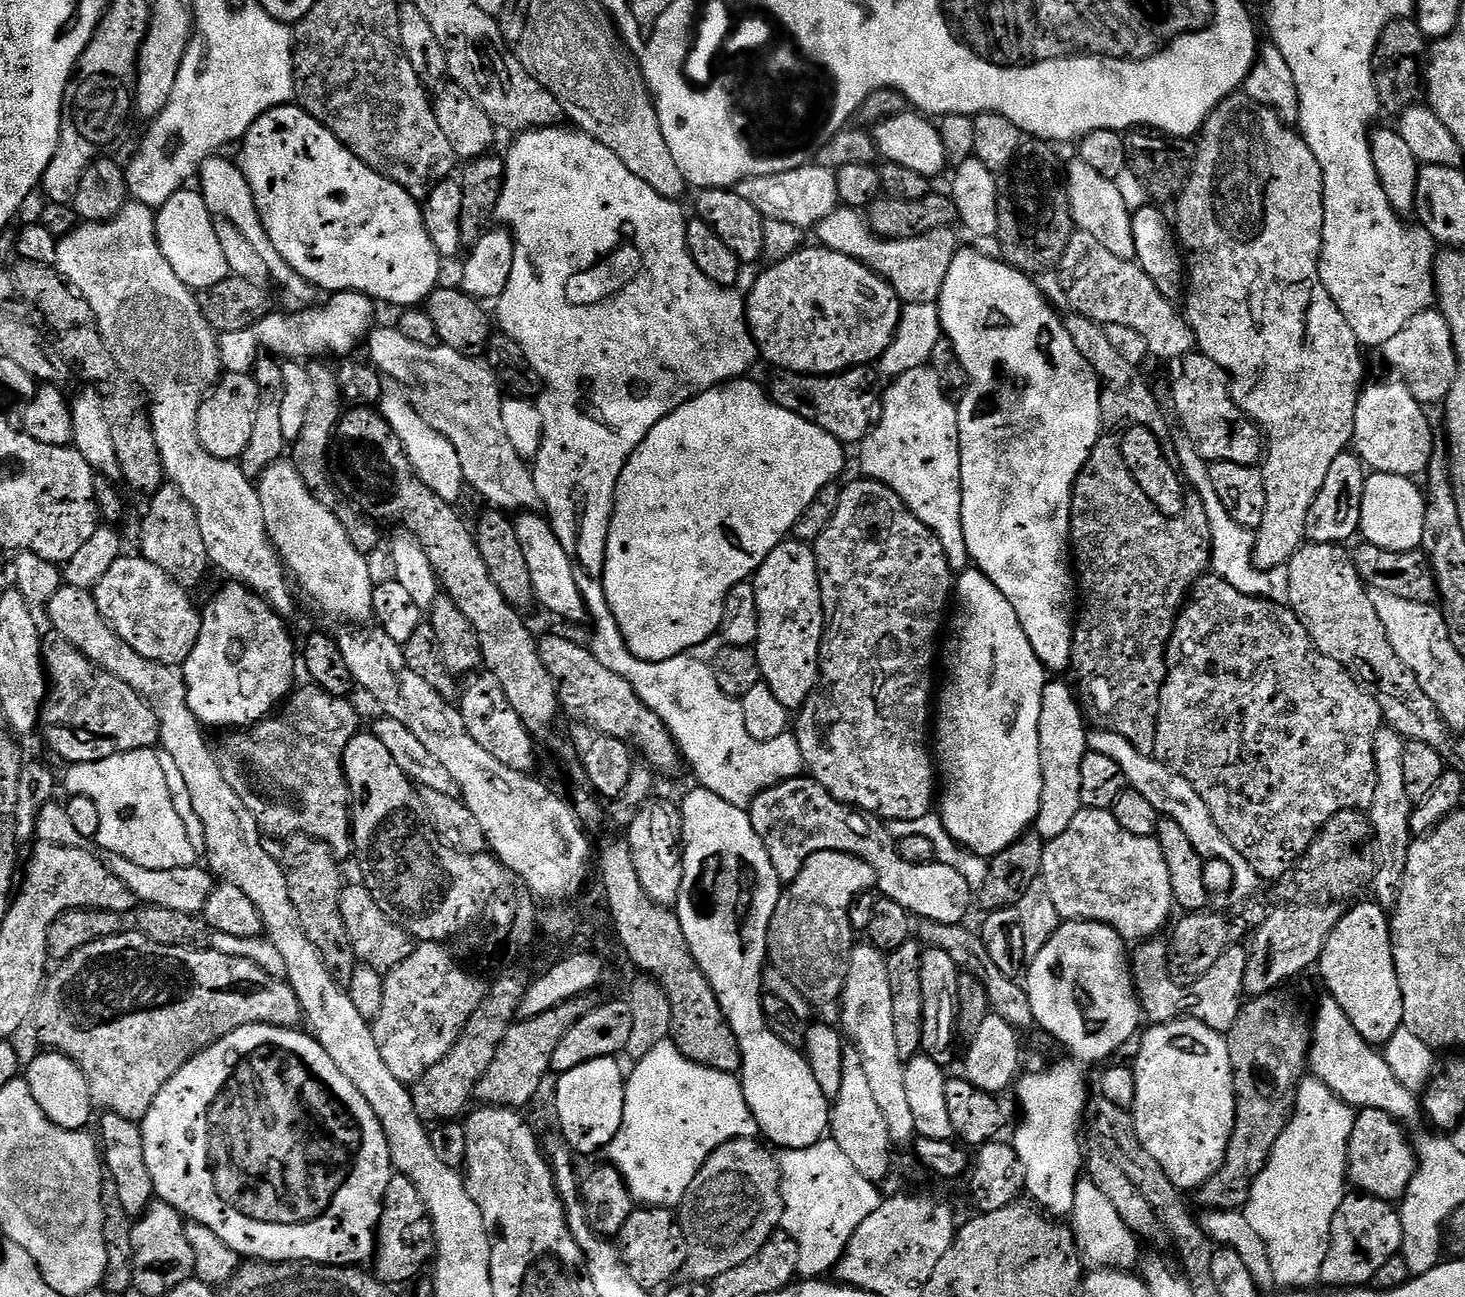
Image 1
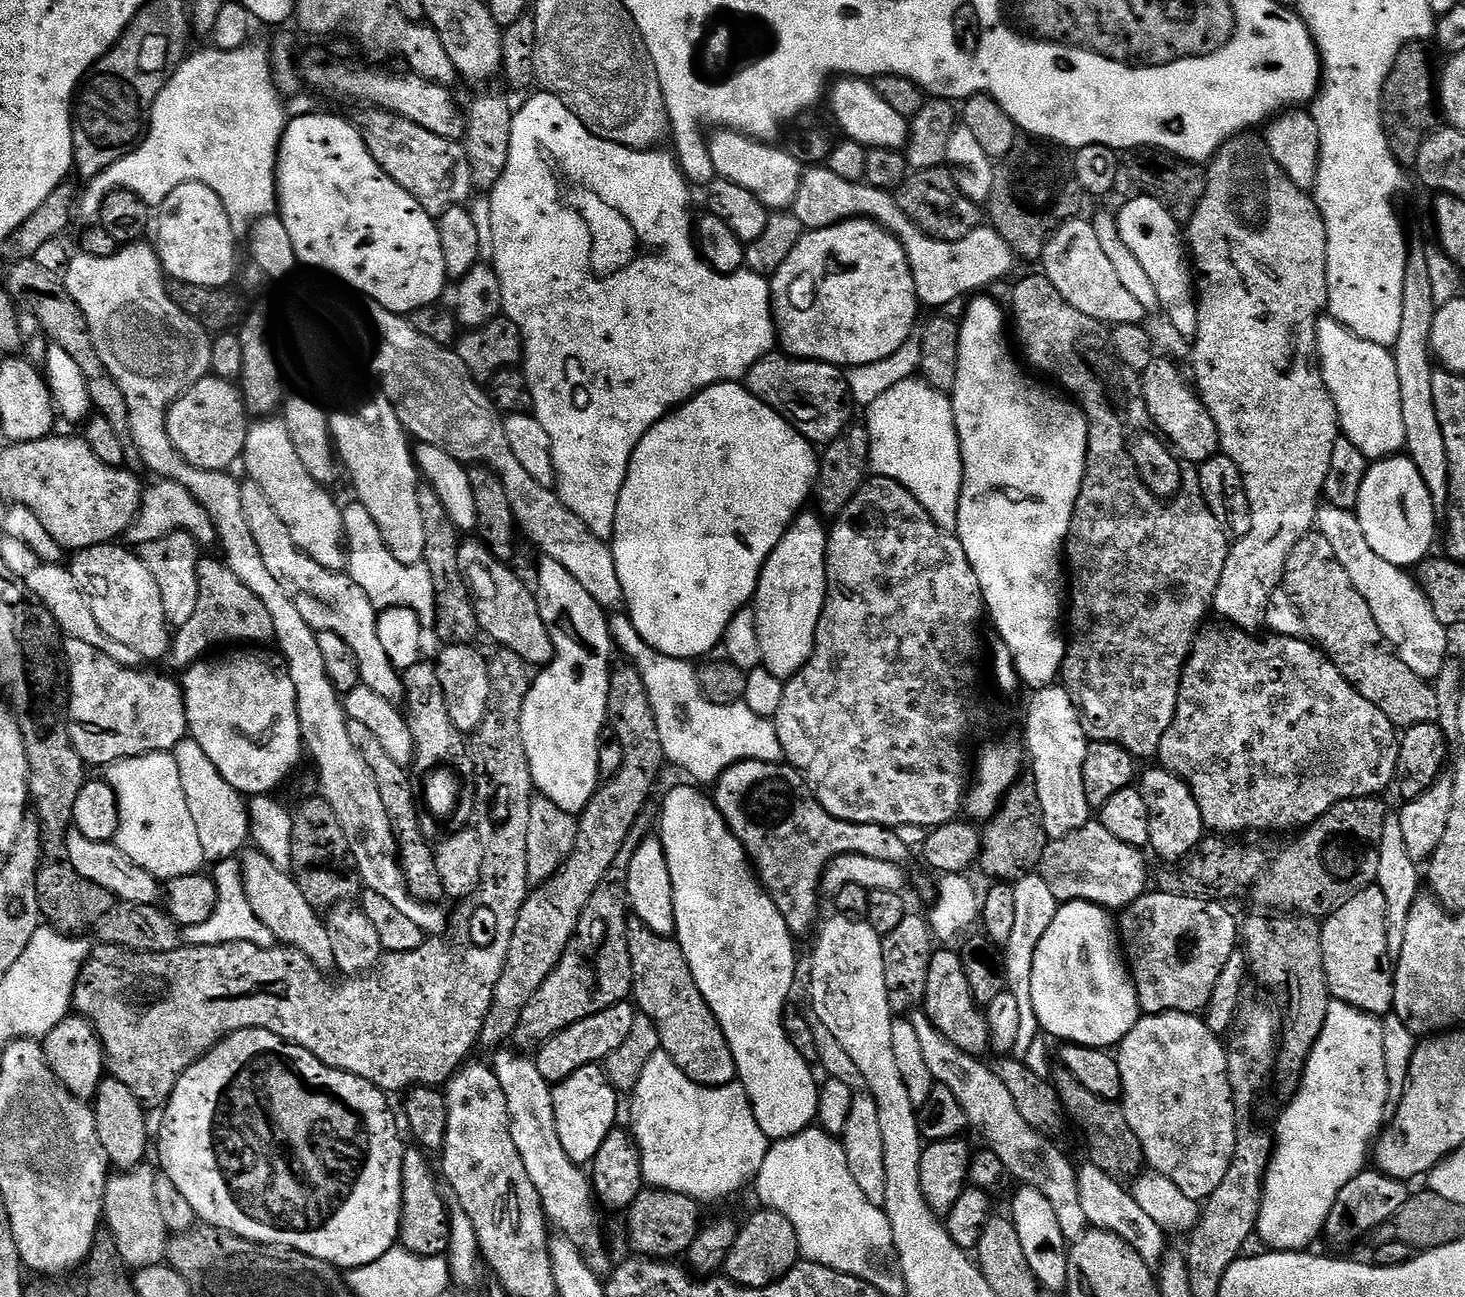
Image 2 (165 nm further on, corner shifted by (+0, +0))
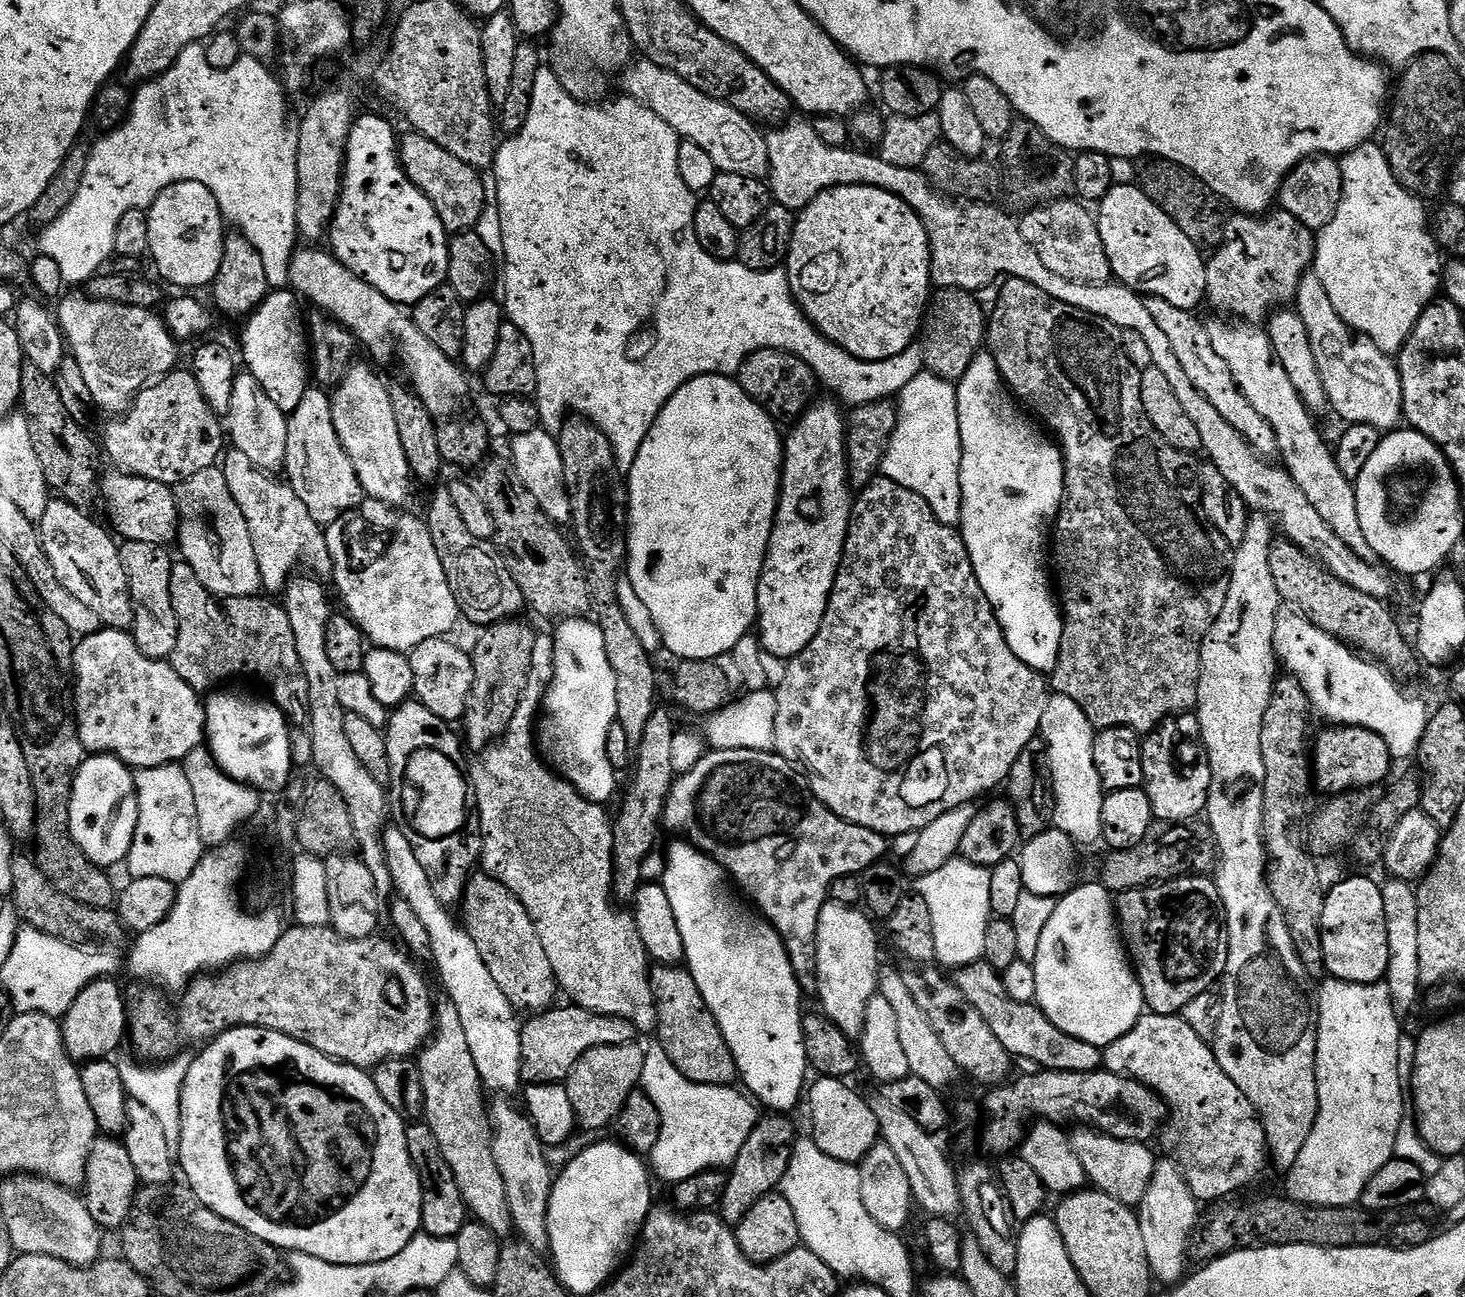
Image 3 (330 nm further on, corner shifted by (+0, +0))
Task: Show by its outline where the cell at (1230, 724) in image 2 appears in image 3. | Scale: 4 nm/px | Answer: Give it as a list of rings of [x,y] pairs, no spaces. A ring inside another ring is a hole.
[[[1328,726],[1325,732],[1316,740],[1316,749],[1311,749],[1310,756],[1316,759],[1316,770],[1314,766],[1314,776],[1316,772],[1316,784],[1324,794],[1339,794],[1353,790],[1372,790],[1375,784],[1383,785],[1389,777],[1394,758],[1388,751],[1386,742],[1376,732],[1371,732],[1369,728],[1358,728],[1355,726]]]

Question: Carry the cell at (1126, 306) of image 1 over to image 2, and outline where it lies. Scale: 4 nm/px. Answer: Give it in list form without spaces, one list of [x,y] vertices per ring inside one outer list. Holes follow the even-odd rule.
[[[1069,218],[1064,221],[1044,248],[1043,264],[1043,275],[1048,277],[1054,290],[1074,306],[1074,310],[1082,310],[1082,314],[1109,326],[1145,323],[1146,309],[1126,291],[1118,274],[1114,274],[1114,266],[1110,258],[1106,258],[1102,246],[1098,246],[1094,226],[1087,219]]]

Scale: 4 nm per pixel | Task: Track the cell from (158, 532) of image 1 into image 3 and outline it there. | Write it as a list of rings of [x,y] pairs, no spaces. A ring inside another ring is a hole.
[[[124,540],[120,544],[122,566],[128,575],[128,585],[132,591],[132,604],[136,607],[136,619],[131,629],[138,650],[151,660],[167,661],[178,642],[178,618],[170,598],[170,570],[174,557],[162,544]]]

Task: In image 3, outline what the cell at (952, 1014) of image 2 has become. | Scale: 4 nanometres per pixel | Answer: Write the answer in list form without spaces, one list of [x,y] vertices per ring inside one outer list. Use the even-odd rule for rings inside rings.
[[[984,959],[955,969],[954,979],[958,990],[962,990],[962,998],[966,998],[966,1002],[970,1002],[970,1006],[974,1006],[978,1014],[982,1014],[986,1026],[994,1030],[998,1042],[1002,1042],[1002,1046],[1006,1046],[1006,1050],[1014,1058],[1020,1059],[1021,1056],[1022,1059],[1029,1060],[1032,1066],[1046,1072],[1082,1074],[1101,1071],[1104,1054],[1100,1046],[1090,1045],[1080,1038],[1063,1033],[1050,1022],[1050,1018],[1037,1003],[1014,1002],[1014,998],[1006,994],[1003,975],[996,972],[994,966],[987,964]]]

